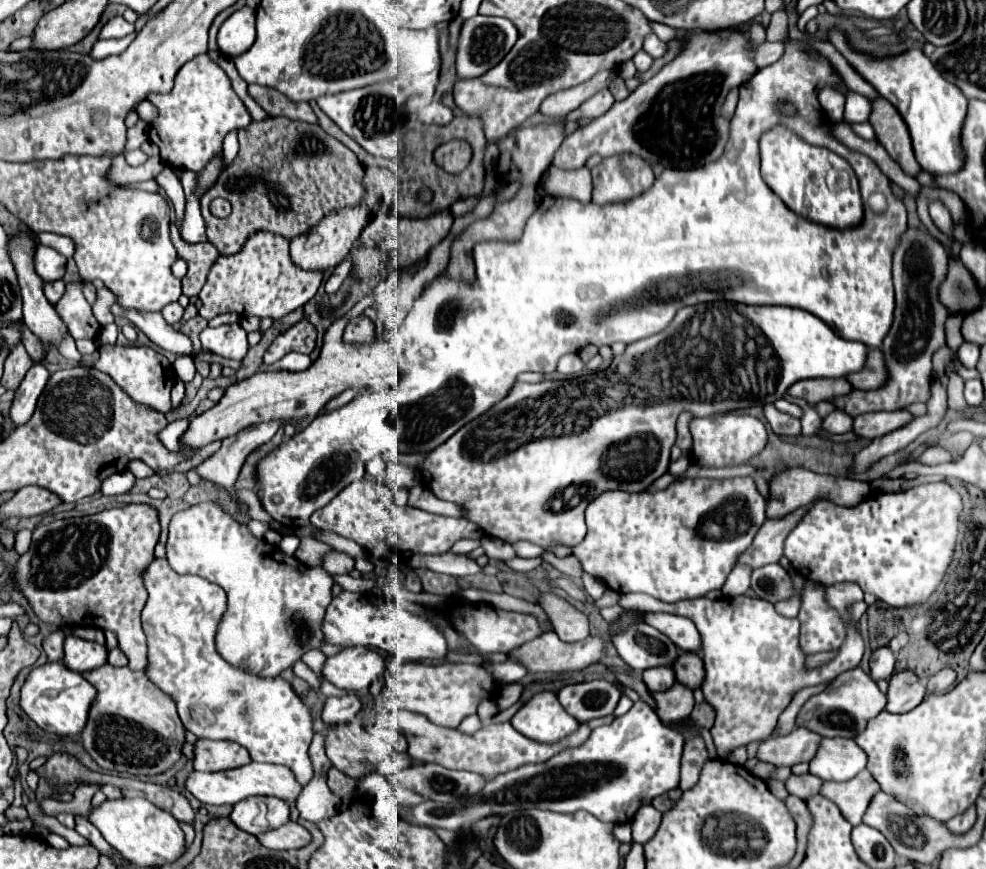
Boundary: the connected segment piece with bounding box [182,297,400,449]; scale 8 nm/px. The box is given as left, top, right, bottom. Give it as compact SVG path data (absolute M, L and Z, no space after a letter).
M364 297L360 303L354 305L354 309L342 317L332 321L332 325L326 329L324 345L320 351L320 357L312 363L310 369L300 373L290 371L276 371L266 373L258 371L234 385L230 385L224 393L224 397L204 415L198 415L190 427L182 435L182 443L190 449L204 447L212 441L232 437L234 433L246 429L248 425L256 425L262 421L272 419L298 419L297 432L302 431L316 415L320 415L322 407L338 397L342 391L350 387L392 387L396 381L400 381L400 371L392 359L390 345L384 343L368 343L368 345L354 345L342 341L342 331L348 323L348 317L364 313L364 309L370 307L370 299Z

